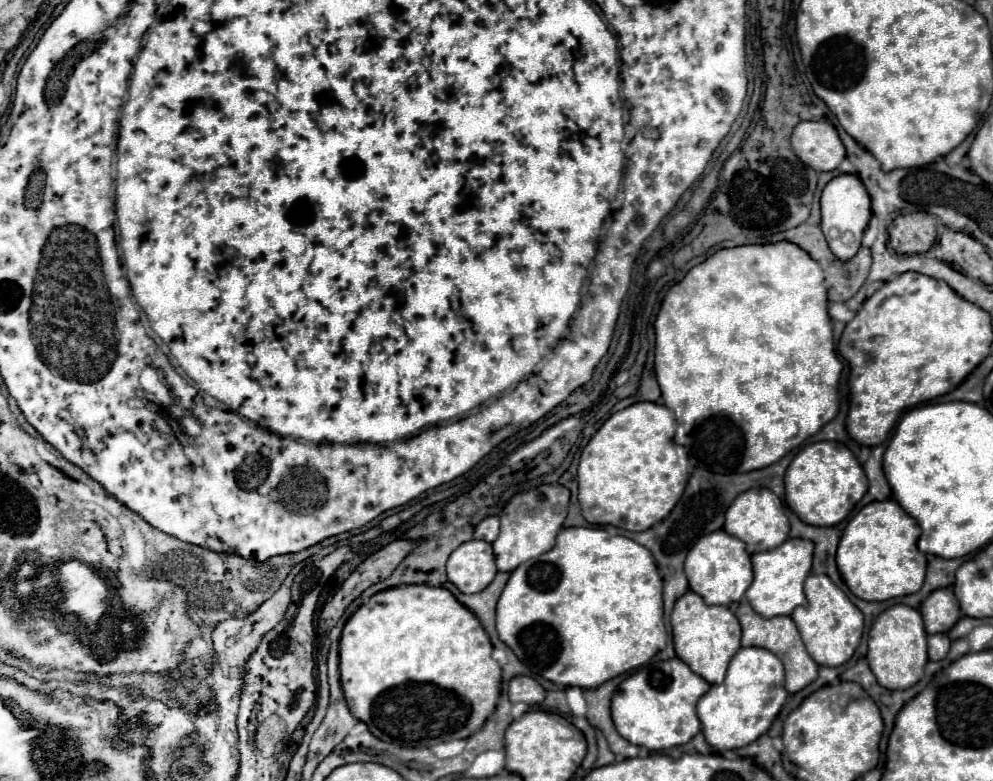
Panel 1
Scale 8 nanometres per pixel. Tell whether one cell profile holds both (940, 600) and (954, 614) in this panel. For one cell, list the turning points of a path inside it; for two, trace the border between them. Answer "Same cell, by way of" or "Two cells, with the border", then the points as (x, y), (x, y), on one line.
Same cell, by way of (949, 605)

